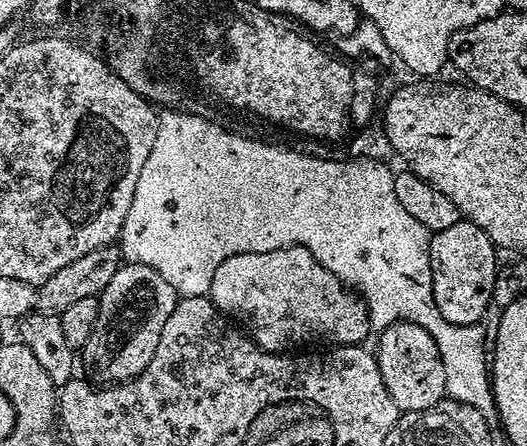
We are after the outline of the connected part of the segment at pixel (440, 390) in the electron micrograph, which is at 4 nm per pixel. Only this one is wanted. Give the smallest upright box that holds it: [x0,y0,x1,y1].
[374,320,446,412]

